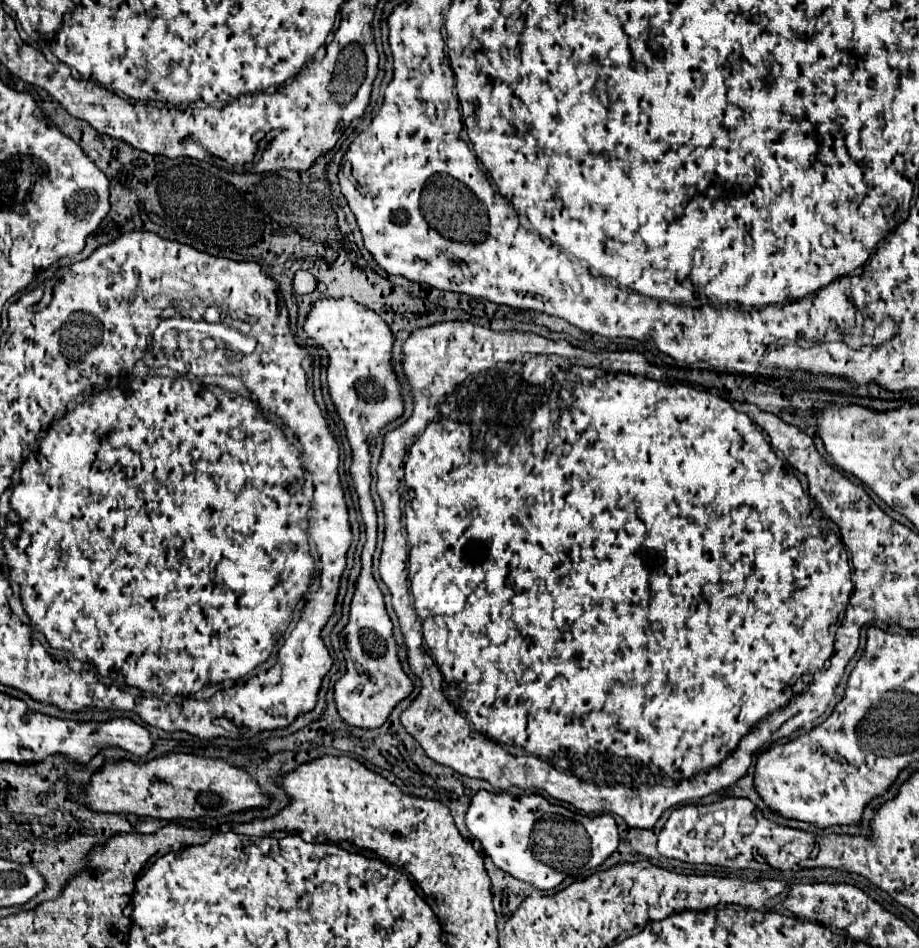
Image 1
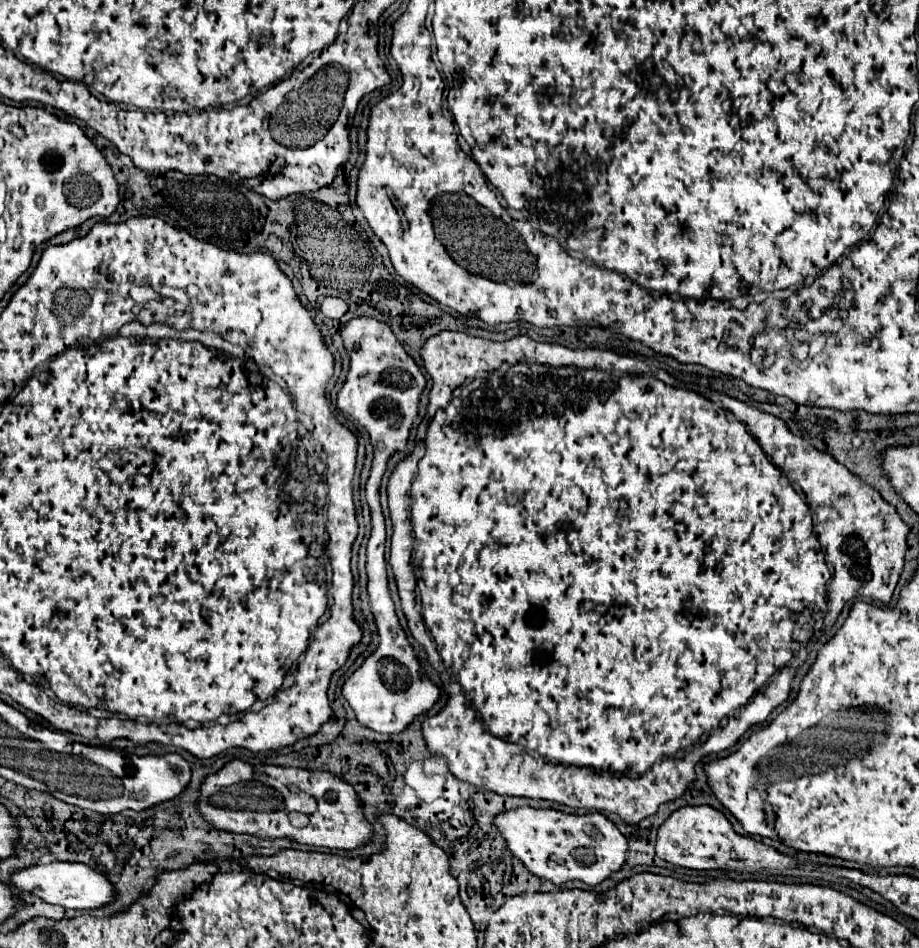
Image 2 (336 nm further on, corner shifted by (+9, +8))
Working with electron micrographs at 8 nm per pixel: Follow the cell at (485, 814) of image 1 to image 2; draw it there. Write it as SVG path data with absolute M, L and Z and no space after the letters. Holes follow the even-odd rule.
M518 808L498 816L496 824L500 824L500 832L506 838L510 852L520 858L534 876L558 886L568 880L580 880L588 886L596 886L618 872L626 862L626 836L600 812L578 816L556 810Z

